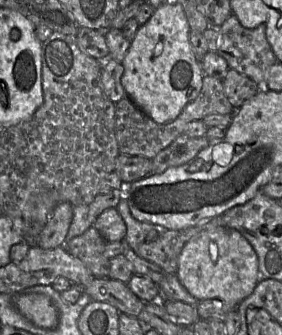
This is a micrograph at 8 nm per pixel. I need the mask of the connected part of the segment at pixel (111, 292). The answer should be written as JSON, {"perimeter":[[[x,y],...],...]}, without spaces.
{"perimeter":[[[94,278],[82,287],[92,301],[106,302],[120,313],[138,317],[145,302],[140,300],[127,284],[110,278]]]}

